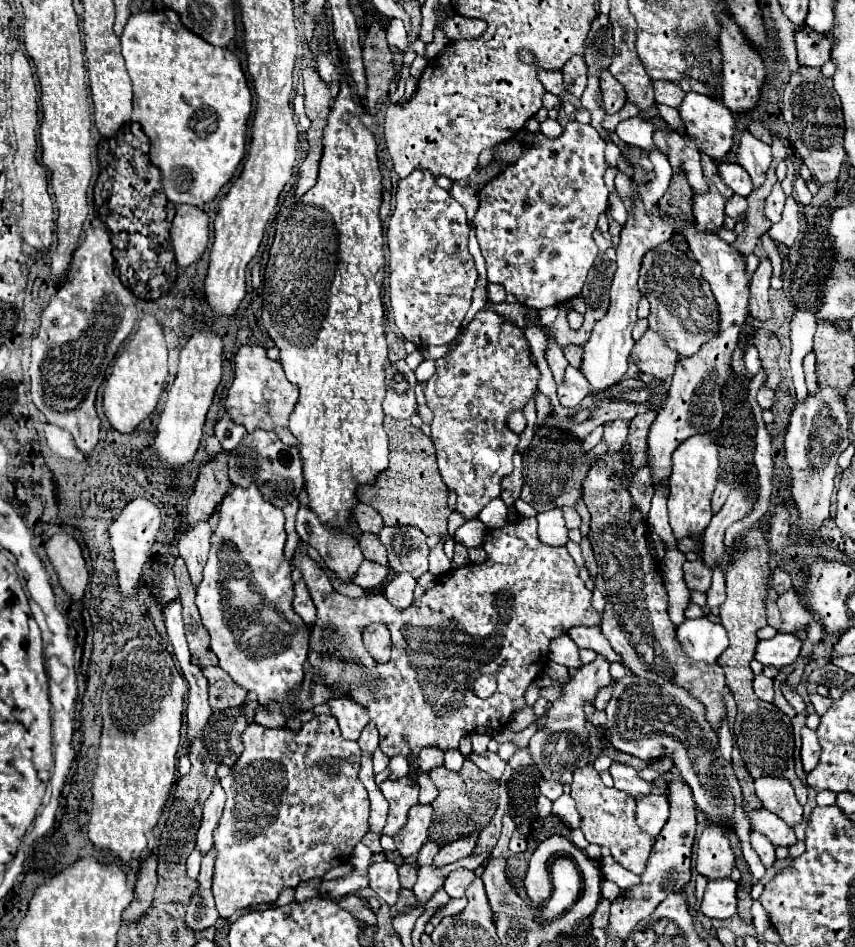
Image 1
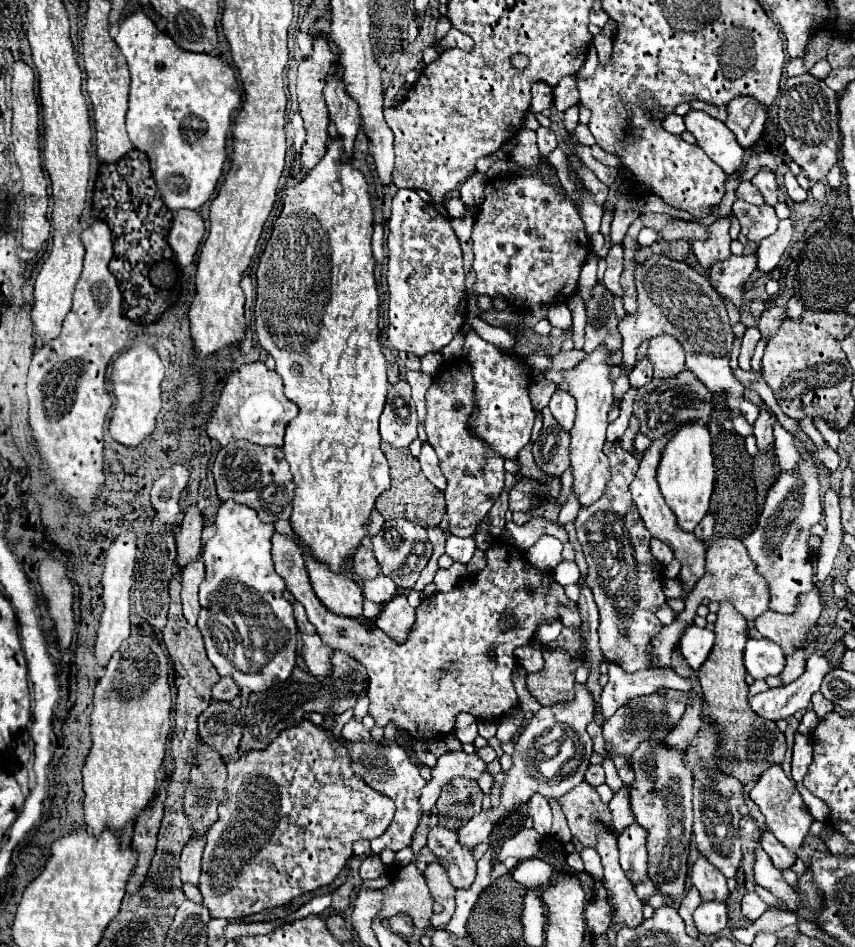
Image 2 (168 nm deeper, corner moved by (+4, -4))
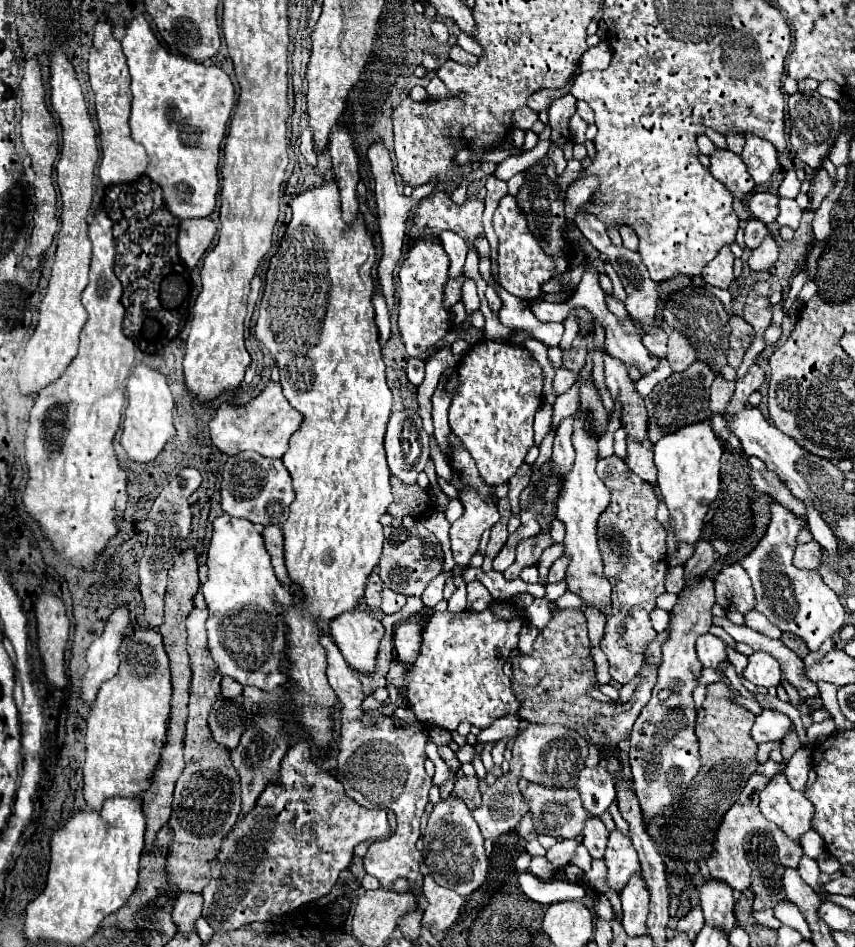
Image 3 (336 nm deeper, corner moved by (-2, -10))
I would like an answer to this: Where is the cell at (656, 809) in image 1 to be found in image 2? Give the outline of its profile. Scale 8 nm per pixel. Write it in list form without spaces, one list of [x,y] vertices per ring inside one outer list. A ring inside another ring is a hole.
[[[632,824],[618,836],[620,850],[620,866],[626,872],[628,880],[636,888],[646,878],[646,836],[640,824]]]

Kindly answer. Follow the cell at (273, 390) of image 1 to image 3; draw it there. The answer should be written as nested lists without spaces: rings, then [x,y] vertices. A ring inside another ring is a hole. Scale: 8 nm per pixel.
[[[270,380],[266,388],[244,406],[224,402],[216,410],[216,416],[210,420],[210,438],[212,444],[228,456],[238,454],[240,450],[254,450],[262,456],[282,458],[288,450],[288,440],[298,430],[300,422],[302,414],[290,406],[286,396],[282,394],[280,382]]]

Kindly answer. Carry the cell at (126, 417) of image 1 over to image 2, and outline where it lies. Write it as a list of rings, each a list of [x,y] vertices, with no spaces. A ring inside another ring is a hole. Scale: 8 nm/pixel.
[[[136,344],[128,352],[120,354],[112,368],[112,394],[114,394],[114,412],[110,418],[110,434],[120,444],[134,448],[144,442],[156,428],[156,416],[162,408],[162,390],[160,382],[164,378],[164,364],[158,352],[146,344]]]

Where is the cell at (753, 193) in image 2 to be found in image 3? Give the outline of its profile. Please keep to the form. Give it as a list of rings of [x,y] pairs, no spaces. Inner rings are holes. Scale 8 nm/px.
[[[762,190],[754,192],[748,200],[748,212],[768,226],[776,222],[776,216],[778,216],[776,206],[778,206],[778,196],[774,196],[770,192],[762,192]]]

